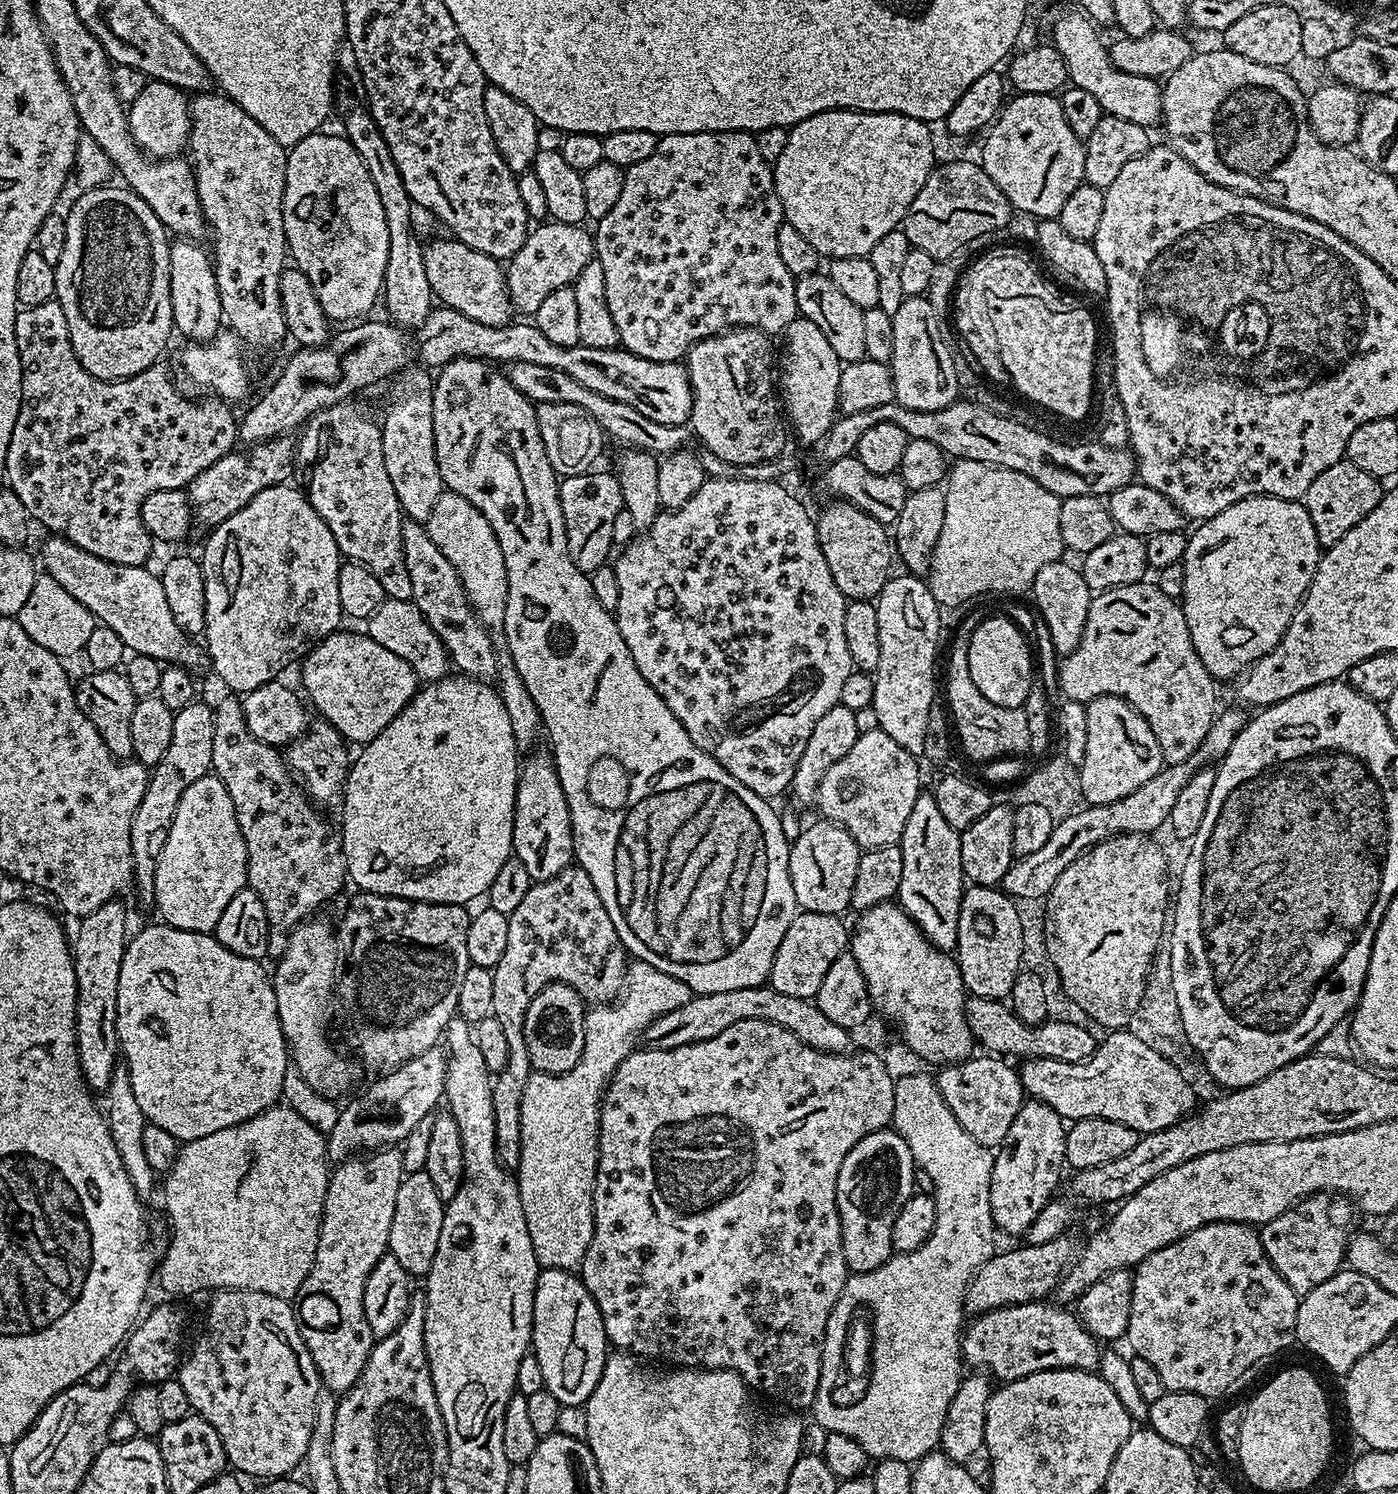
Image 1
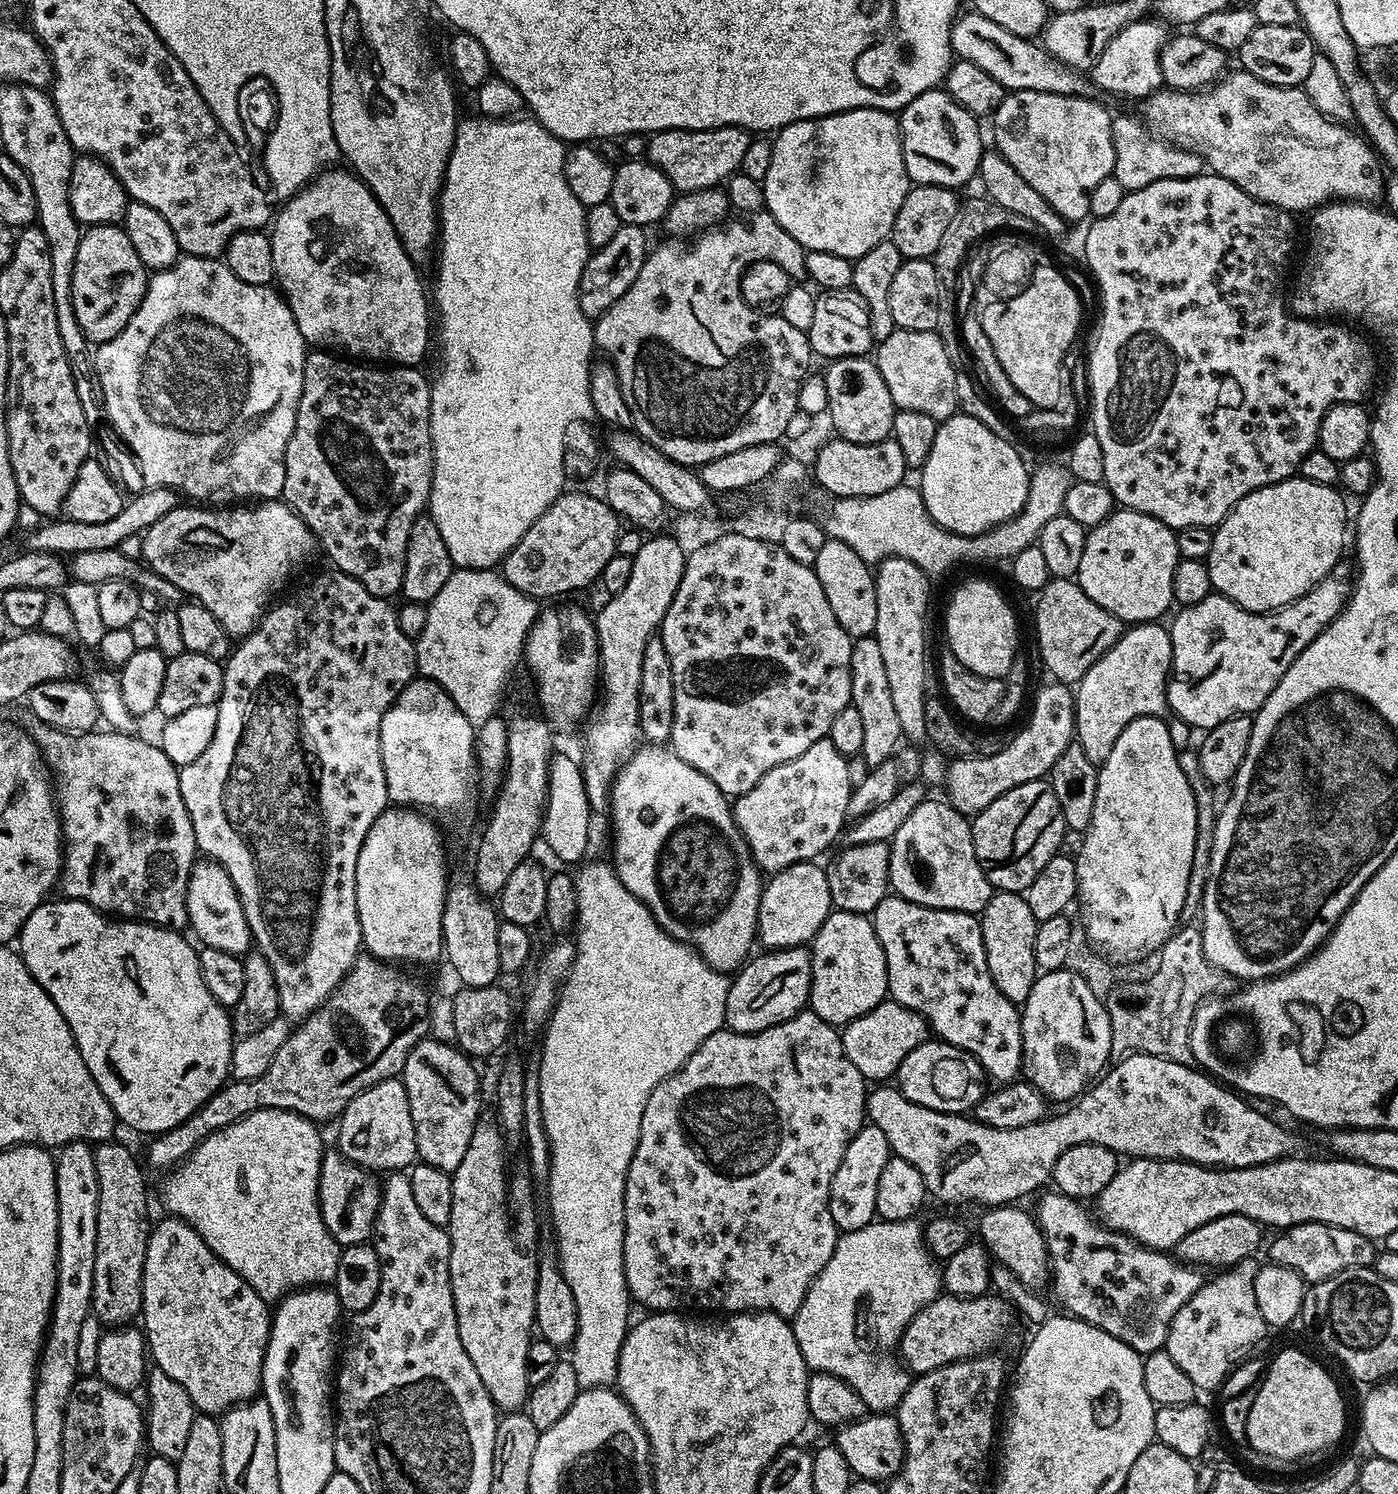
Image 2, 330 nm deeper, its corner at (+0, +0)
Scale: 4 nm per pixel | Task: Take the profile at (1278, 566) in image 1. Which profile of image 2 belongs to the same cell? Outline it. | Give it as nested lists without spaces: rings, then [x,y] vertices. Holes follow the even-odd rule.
[[[1303,478],[1283,480],[1246,494],[1213,531],[1214,546],[1210,546],[1206,561],[1213,589],[1251,612],[1275,612],[1302,598],[1318,582],[1331,576],[1332,569],[1341,563],[1344,531],[1350,528],[1350,512],[1348,516],[1343,499],[1333,485]]]

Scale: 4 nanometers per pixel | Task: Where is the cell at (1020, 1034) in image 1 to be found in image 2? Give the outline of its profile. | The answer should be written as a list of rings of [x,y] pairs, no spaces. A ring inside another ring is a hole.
[[[885,998],[878,1006],[874,1006],[874,1010],[854,1018],[842,1028],[846,1058],[850,1058],[854,1066],[858,1066],[858,1070],[868,1082],[891,1081],[898,1066],[902,1066],[902,1058],[906,1058],[910,1050],[925,1044],[929,1038],[928,1021],[891,998]]]

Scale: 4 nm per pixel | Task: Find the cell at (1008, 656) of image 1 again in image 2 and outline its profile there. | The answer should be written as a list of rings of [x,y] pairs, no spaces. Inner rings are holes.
[[[968,580],[953,594],[944,616],[944,632],[948,635],[947,651],[952,652],[966,670],[974,670],[974,674],[982,674],[982,678],[1007,677],[1010,666],[1018,658],[1016,643],[1020,632],[1016,629],[1016,616],[1007,598],[984,580]]]

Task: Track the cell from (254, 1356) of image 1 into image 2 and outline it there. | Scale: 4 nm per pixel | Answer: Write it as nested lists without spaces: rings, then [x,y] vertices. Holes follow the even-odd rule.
[[[179,1218],[155,1221],[148,1233],[144,1281],[142,1282],[143,1331],[146,1333],[148,1355],[155,1367],[161,1368],[194,1402],[197,1413],[219,1417],[246,1400],[253,1399],[261,1391],[260,1379],[268,1335],[272,1329],[269,1305],[222,1258],[210,1250],[187,1222]]]

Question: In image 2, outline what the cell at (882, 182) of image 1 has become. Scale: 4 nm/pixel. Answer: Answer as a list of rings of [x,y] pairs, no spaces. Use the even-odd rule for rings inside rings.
[[[855,108],[829,116],[819,116],[811,122],[788,124],[775,133],[772,140],[772,157],[770,170],[766,170],[764,186],[764,207],[775,218],[778,226],[790,234],[805,250],[826,250],[830,254],[838,254],[842,258],[855,262],[866,250],[878,246],[885,238],[891,237],[892,220],[898,217],[900,204],[906,199],[910,189],[910,181],[906,174],[906,166],[902,162],[902,142],[900,141],[900,122],[893,113],[884,112],[881,108]]]

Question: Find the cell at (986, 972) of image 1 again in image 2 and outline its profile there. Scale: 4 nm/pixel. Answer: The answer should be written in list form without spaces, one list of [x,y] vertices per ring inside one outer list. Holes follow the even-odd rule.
[[[1001,891],[993,894],[978,919],[986,950],[986,966],[990,970],[990,978],[994,978],[994,986],[998,986],[1010,1002],[1023,1006],[1026,998],[1030,998],[1030,990],[1038,975],[1034,958],[1034,934],[1038,921],[1034,914],[1030,914],[1030,906],[1026,906],[1021,893]]]

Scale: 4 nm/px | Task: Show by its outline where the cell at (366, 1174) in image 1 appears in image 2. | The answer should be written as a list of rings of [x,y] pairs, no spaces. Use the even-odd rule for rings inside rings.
[[[393,1078],[391,1080],[383,1080],[359,1092],[345,1106],[343,1116],[339,1117],[339,1124],[339,1152],[347,1160],[359,1164],[362,1168],[369,1170],[377,1170],[376,1168],[384,1168],[383,1170],[404,1170],[417,1159],[414,1122],[410,1118],[410,1098],[406,1094],[406,1086],[404,1085],[403,1079]]]

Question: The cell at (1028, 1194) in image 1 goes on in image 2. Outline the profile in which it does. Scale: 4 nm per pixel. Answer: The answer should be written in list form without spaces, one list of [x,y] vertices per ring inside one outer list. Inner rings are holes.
[[[1067,967],[1059,968],[1057,972],[1037,975],[1034,986],[1030,990],[1030,998],[1026,998],[1022,1006],[1020,1025],[1024,1055],[1023,1079],[1033,1084],[1049,1101],[1075,1101],[1076,1097],[1105,1071],[1112,1056],[1110,1018],[1105,1001],[1089,986],[1086,978],[1082,978]]]

